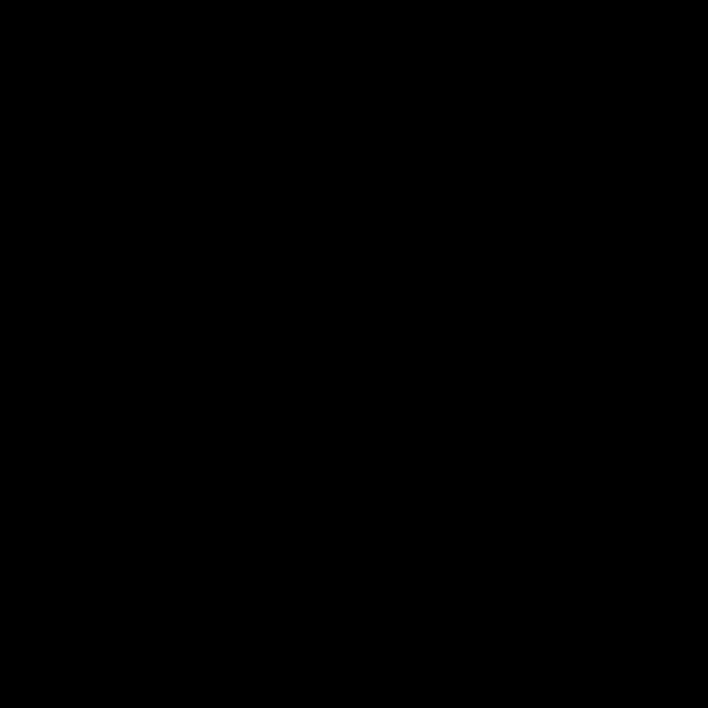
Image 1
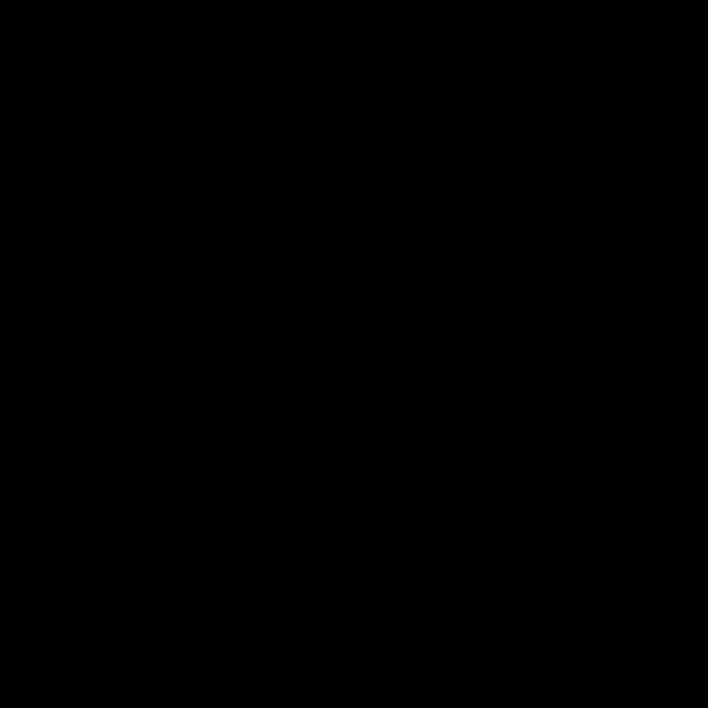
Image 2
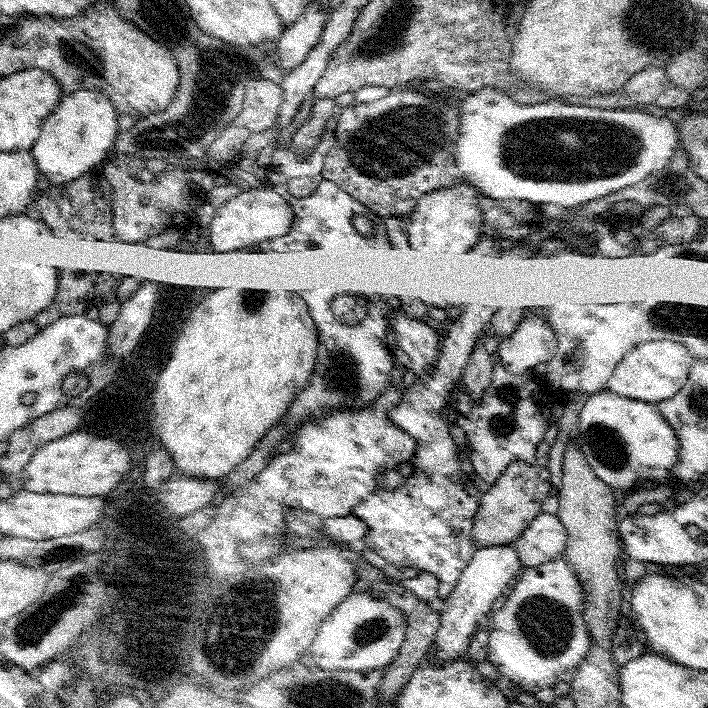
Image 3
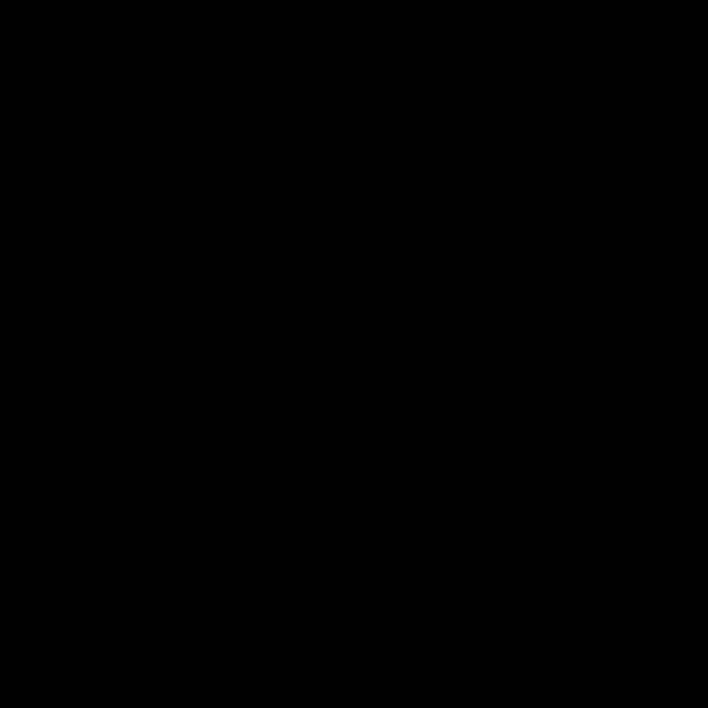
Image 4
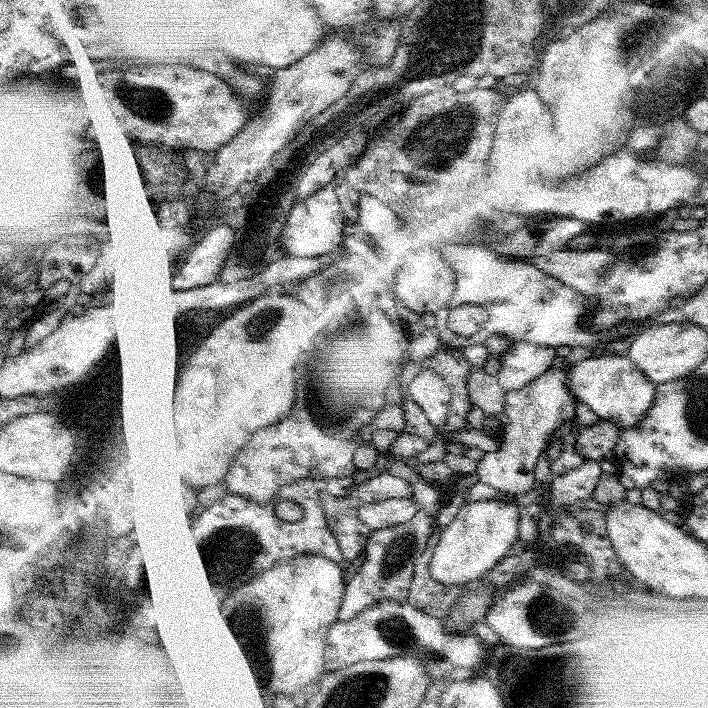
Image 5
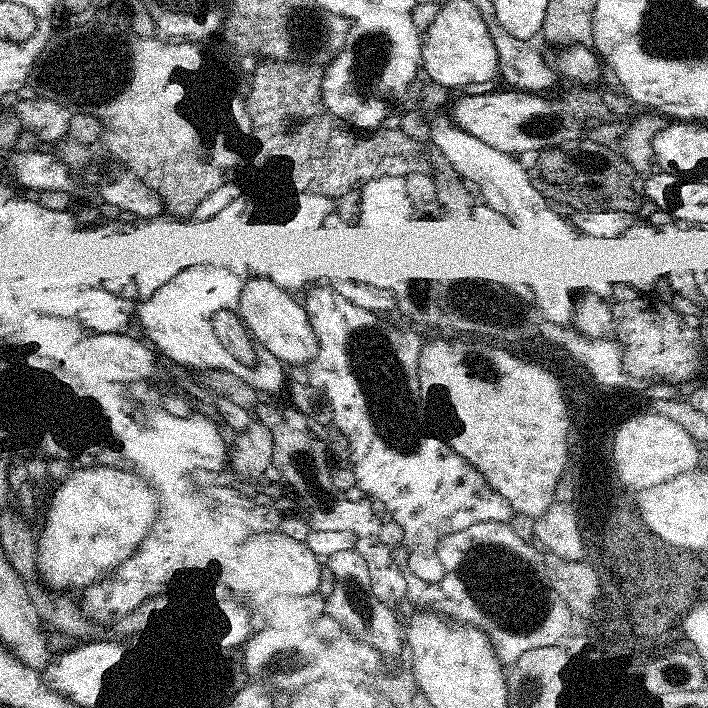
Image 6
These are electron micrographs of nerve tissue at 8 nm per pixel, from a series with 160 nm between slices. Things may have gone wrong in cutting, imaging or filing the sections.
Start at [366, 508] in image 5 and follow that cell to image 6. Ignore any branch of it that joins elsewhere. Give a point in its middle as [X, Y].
[324, 542]

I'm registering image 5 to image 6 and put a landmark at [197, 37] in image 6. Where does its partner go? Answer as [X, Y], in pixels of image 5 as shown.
[554, 43]

